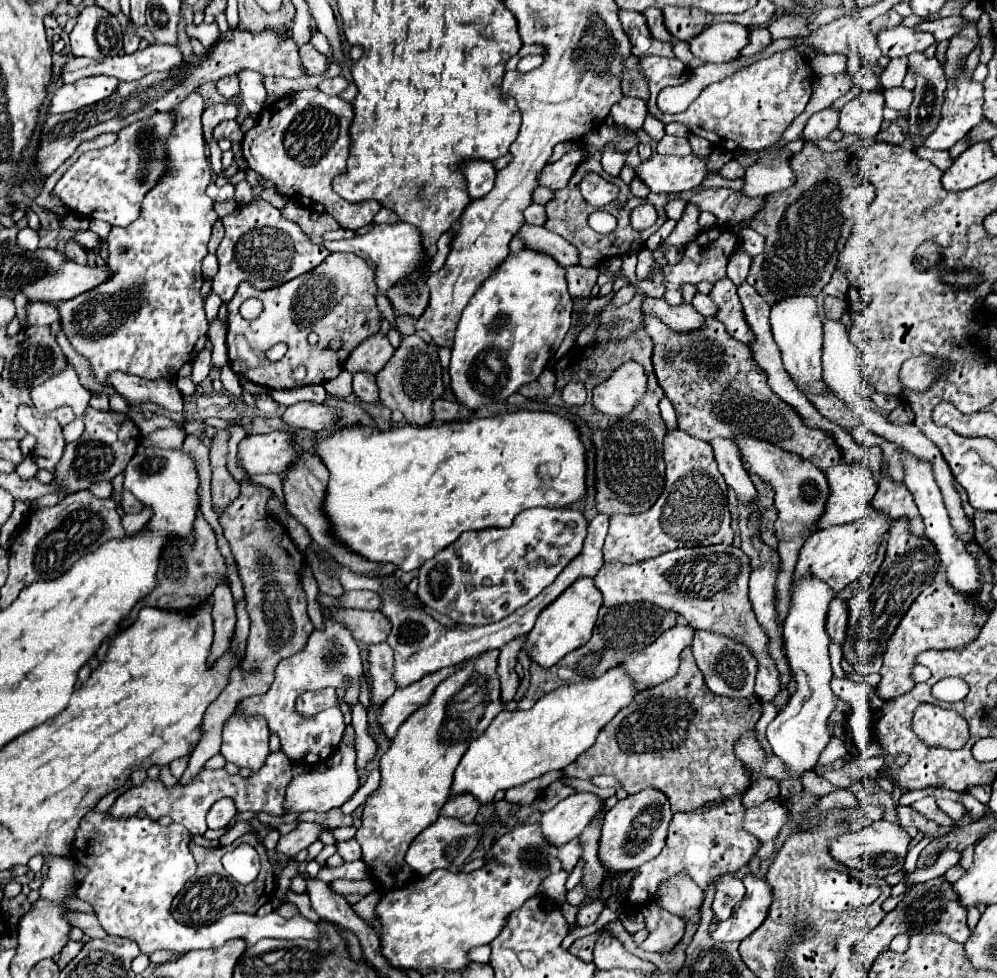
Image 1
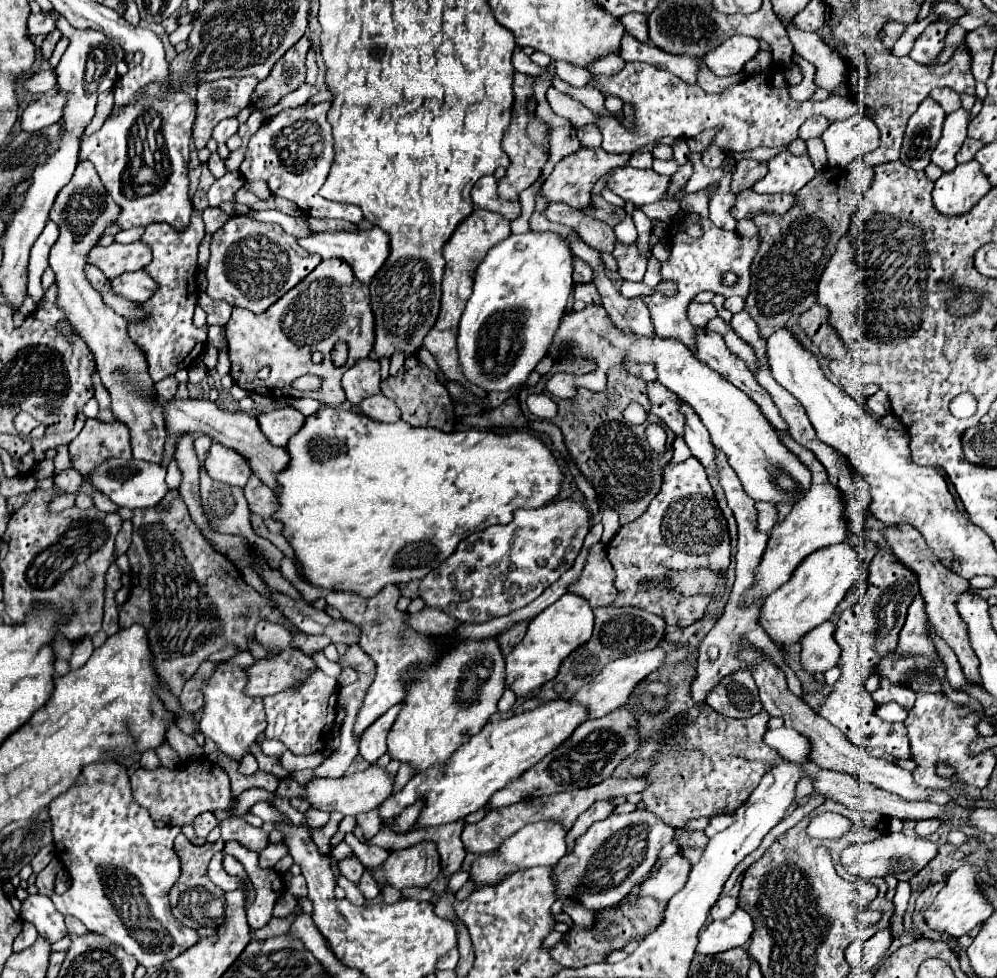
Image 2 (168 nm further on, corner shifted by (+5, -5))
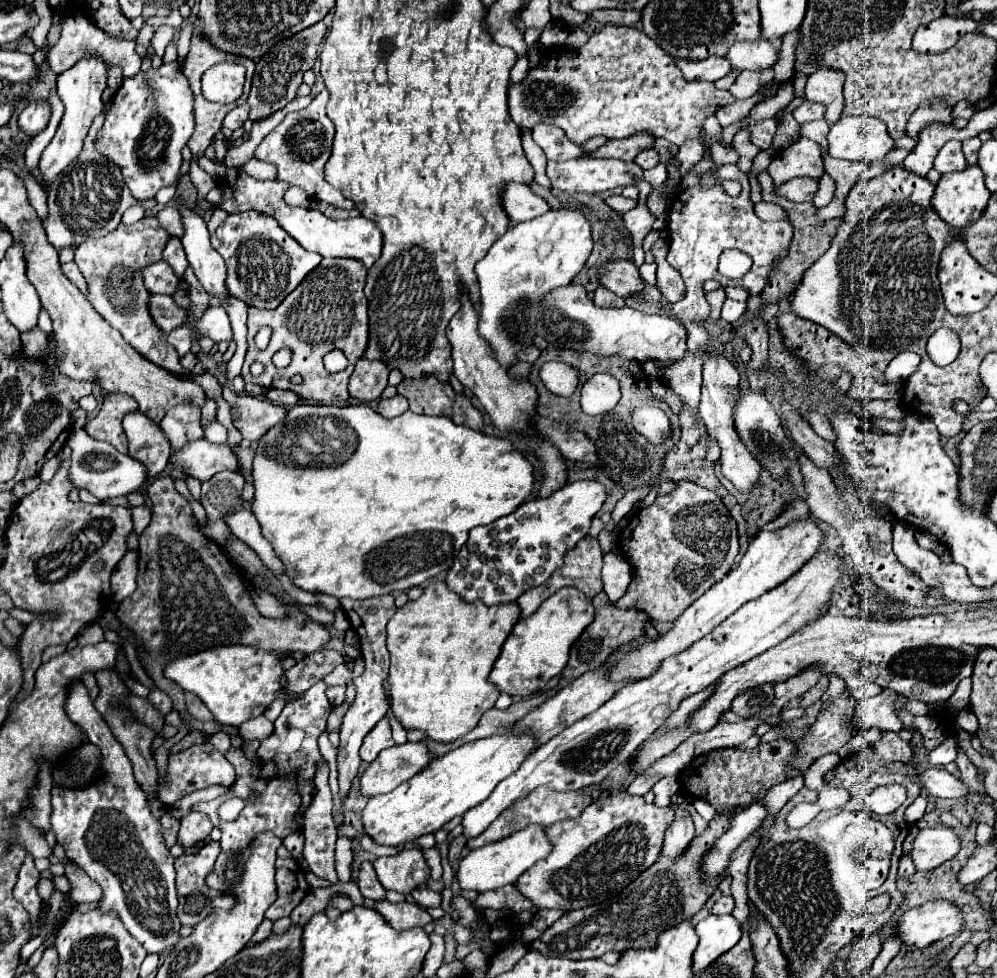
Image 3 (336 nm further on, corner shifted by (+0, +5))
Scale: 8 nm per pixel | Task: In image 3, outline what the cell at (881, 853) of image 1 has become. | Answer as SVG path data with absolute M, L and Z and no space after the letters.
M925 828L917 832L911 860L917 870L931 870L959 852L959 836L951 828Z

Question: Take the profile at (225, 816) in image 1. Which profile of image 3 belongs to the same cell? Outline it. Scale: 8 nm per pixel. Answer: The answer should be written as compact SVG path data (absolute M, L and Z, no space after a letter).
M189 812L185 818L181 818L181 828L177 842L183 846L193 846L199 840L207 840L209 832L213 830L211 820L203 812Z

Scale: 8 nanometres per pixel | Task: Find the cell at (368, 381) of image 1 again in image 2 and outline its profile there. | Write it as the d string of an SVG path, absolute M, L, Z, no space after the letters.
M376 394L374 398L368 398L366 402L360 404L360 410L378 422L398 422L400 420L400 410L394 402L390 402L384 394Z

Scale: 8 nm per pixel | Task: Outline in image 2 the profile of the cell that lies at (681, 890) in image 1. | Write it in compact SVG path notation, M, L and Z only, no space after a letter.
M674 854L666 858L660 870L640 886L640 894L668 902L668 898L672 898L686 884L688 872L690 872L690 860L682 854Z

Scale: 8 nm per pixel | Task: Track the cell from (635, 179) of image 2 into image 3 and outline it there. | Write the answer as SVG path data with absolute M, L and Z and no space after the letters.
M575 158L567 162L549 162L547 164L547 176L555 190L563 190L569 194L575 192L605 192L619 186L635 186L637 180L643 180L643 170L635 162L625 160L597 160L597 158Z

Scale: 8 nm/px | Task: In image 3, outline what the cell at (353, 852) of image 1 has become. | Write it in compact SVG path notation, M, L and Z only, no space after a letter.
M369 860L361 862L359 864L359 874L357 874L357 886L361 890L361 894L365 898L371 898L371 900L381 900L385 898L385 890L381 888L377 876L375 876L375 870L371 866Z

